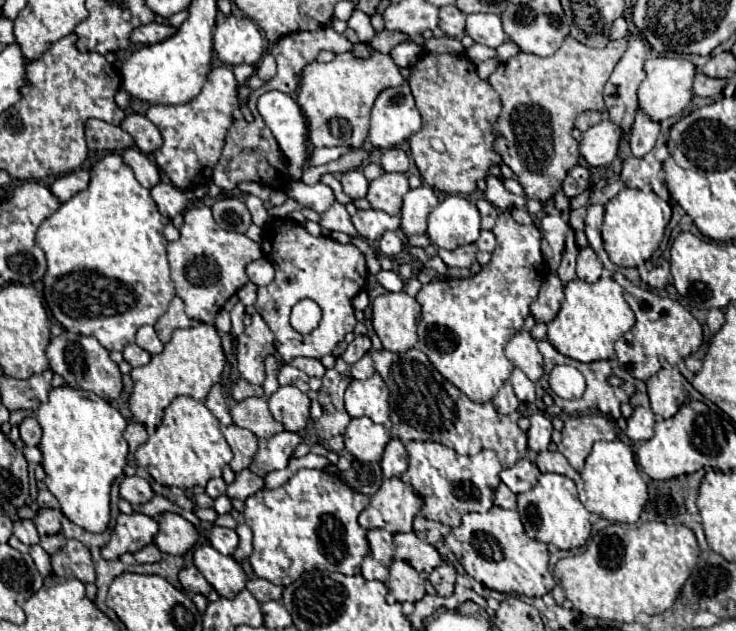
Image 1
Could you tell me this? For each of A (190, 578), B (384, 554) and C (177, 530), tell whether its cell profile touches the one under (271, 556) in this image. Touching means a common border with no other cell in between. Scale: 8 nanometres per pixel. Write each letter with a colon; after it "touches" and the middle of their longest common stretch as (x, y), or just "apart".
A: apart
B: touches (368, 542)
C: apart

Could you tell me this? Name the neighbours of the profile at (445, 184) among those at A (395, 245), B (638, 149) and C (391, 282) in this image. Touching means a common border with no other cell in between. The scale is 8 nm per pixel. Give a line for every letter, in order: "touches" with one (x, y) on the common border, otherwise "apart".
A: apart
B: apart
C: apart

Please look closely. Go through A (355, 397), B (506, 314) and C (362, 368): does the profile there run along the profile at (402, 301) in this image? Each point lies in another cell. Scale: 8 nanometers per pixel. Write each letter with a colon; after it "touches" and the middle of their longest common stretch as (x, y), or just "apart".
A: apart
B: touches (418, 319)
C: apart

